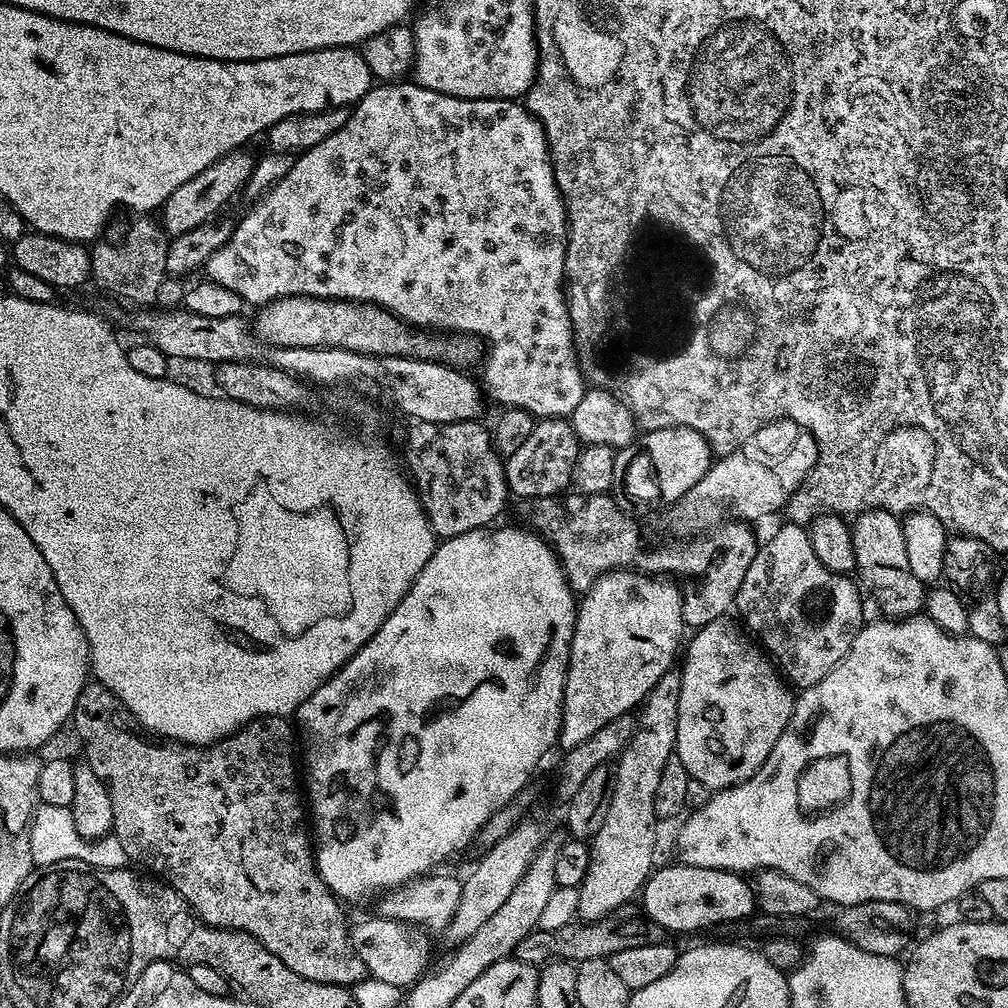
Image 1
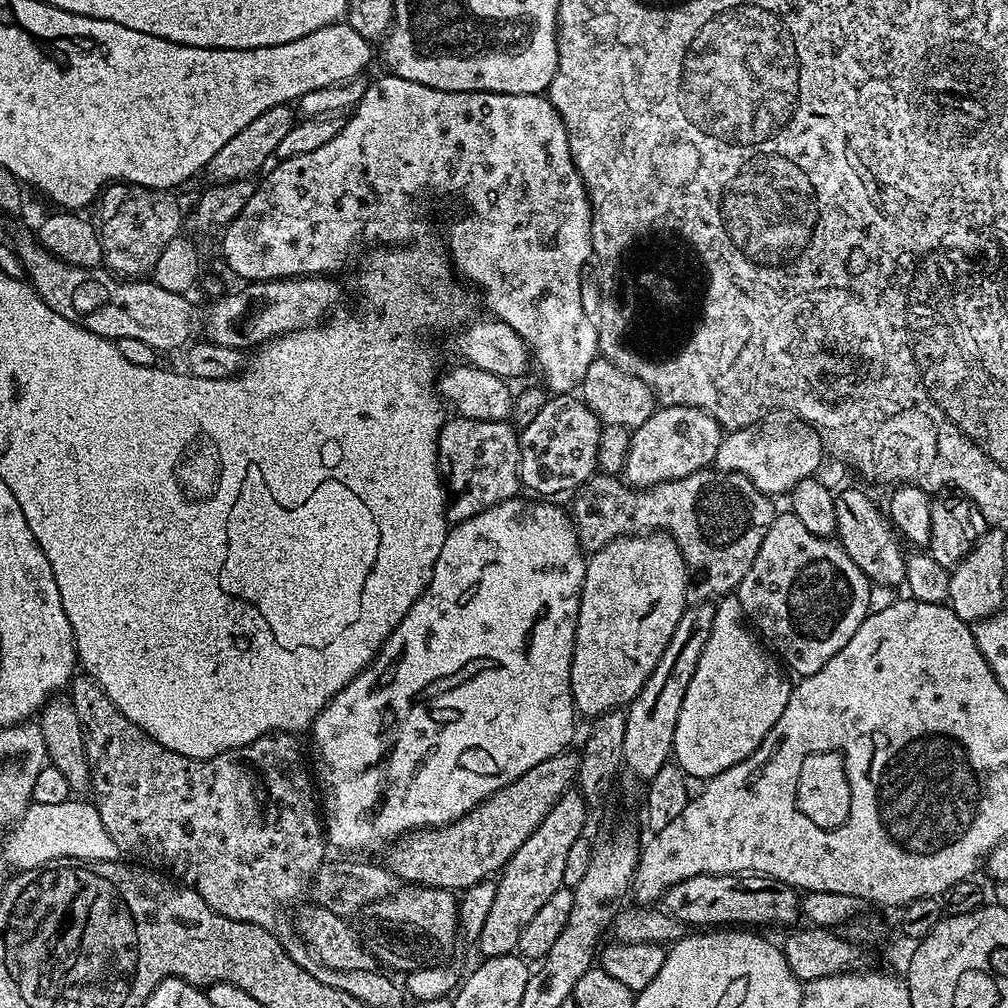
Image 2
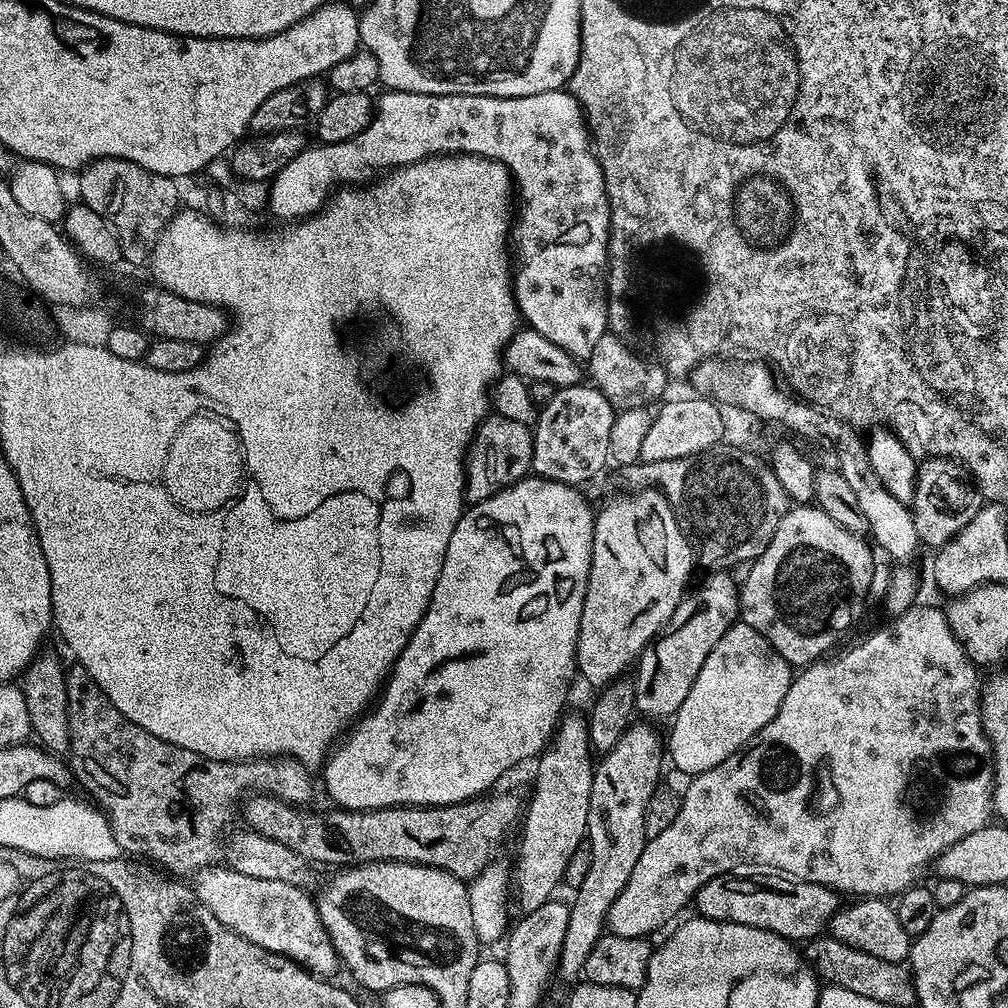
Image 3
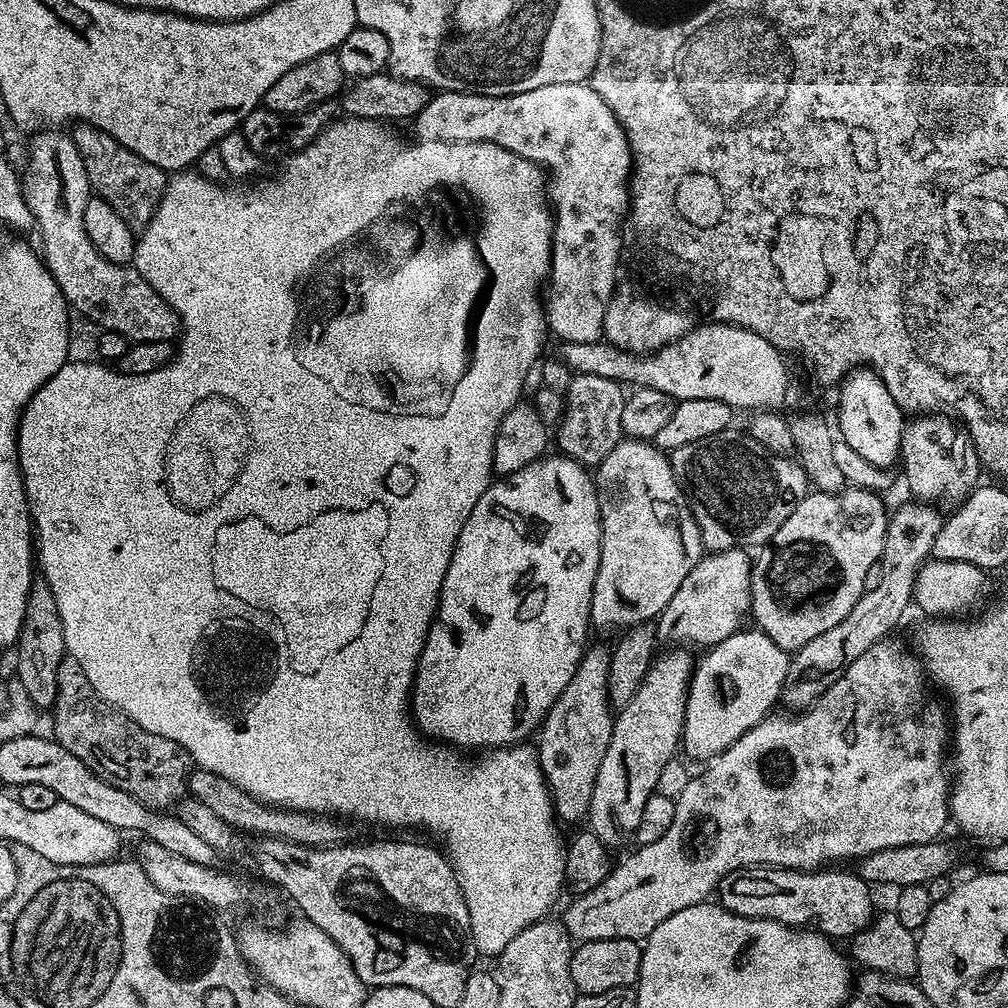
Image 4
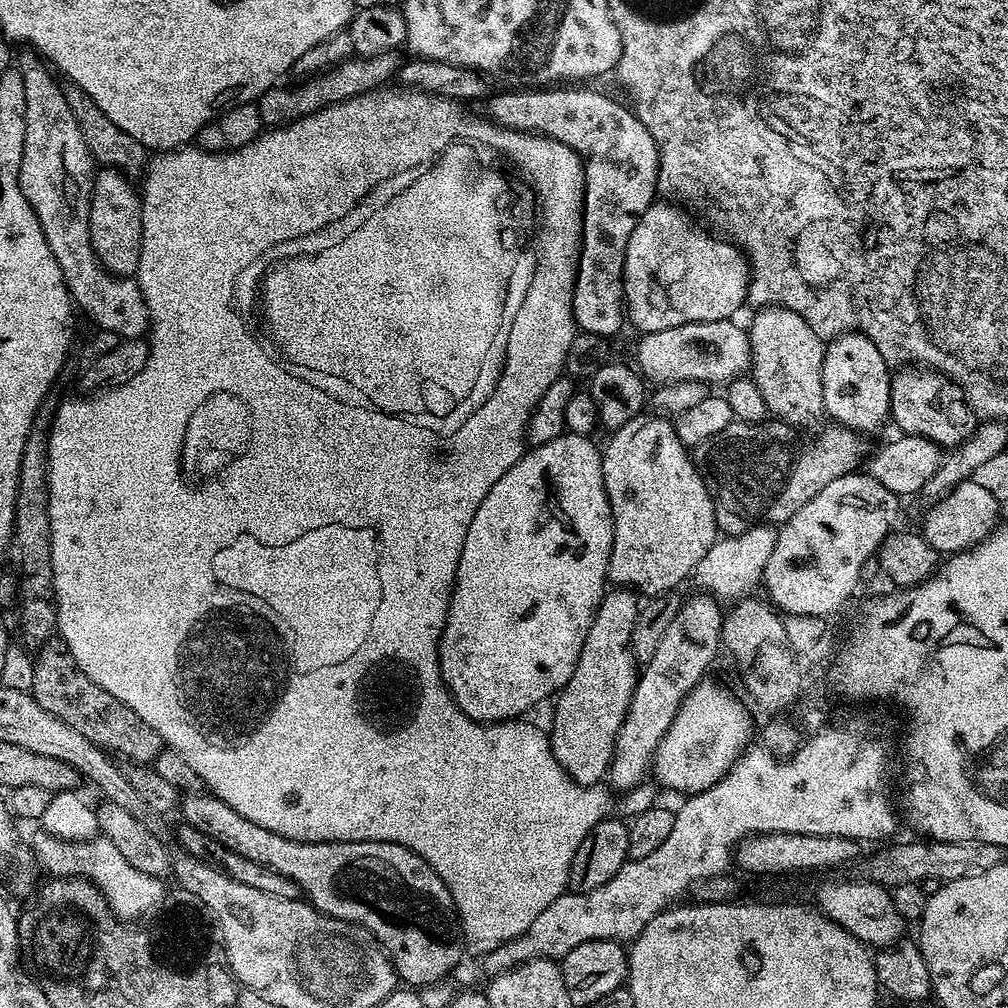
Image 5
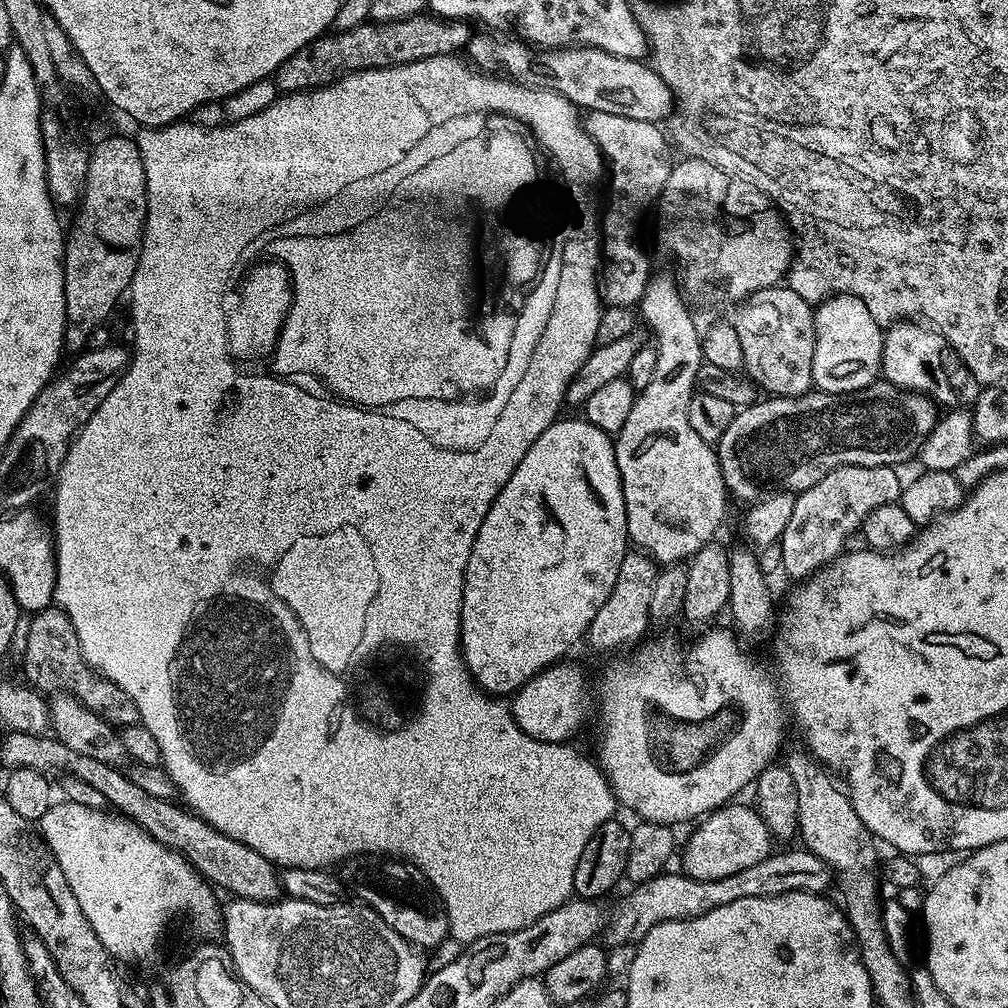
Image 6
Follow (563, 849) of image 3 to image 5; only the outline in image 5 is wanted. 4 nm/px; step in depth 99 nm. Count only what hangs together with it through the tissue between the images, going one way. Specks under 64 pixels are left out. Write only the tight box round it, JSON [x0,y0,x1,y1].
[548,591,641,786]

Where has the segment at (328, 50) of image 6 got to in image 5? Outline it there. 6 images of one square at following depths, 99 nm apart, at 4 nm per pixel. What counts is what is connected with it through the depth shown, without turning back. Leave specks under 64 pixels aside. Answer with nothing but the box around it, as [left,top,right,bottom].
[258,50,402,126]

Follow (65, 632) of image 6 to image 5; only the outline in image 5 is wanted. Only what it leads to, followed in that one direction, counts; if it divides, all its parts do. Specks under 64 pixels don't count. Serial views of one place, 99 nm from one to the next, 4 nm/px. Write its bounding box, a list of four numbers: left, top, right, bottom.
[30,638,162,766]

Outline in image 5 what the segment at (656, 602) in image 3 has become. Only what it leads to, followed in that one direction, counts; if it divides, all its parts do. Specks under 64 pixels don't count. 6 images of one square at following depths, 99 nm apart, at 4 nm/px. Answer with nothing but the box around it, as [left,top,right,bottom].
[600,414,718,598]

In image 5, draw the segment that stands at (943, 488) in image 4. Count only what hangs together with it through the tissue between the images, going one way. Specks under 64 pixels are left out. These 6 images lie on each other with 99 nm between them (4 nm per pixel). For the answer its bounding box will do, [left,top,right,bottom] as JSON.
[891,366,978,450]

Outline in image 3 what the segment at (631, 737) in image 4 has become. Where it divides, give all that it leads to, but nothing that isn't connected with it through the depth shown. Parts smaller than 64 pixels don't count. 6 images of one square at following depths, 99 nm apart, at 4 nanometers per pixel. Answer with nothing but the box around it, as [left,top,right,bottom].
[558,722,666,982]

